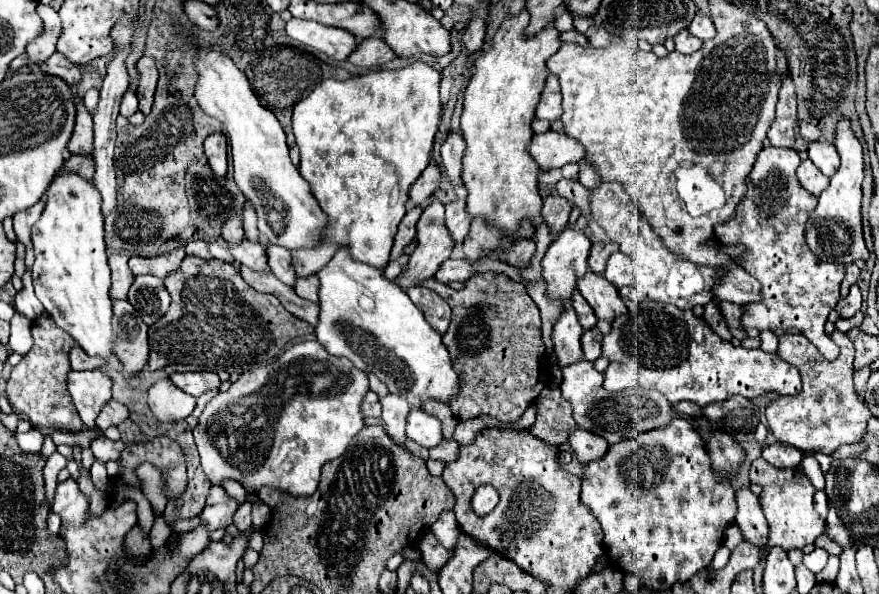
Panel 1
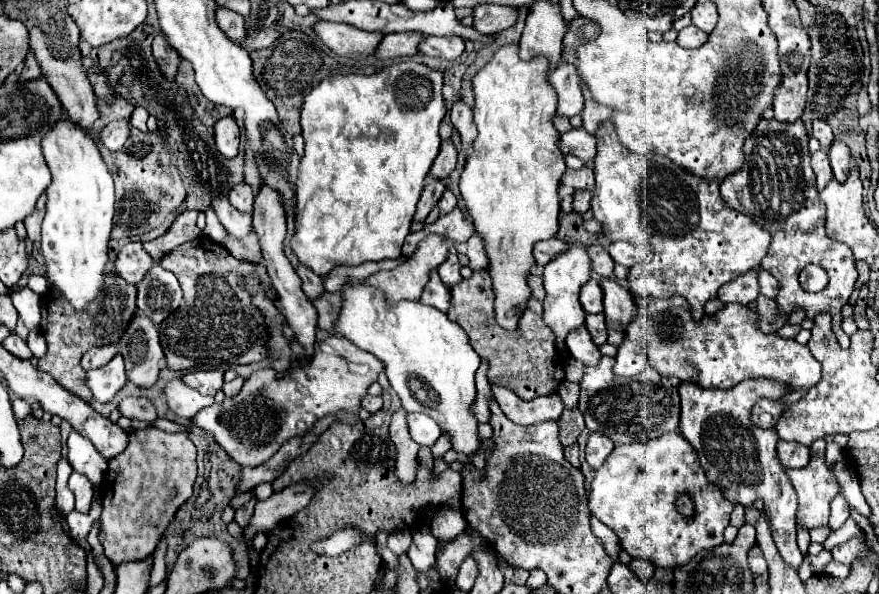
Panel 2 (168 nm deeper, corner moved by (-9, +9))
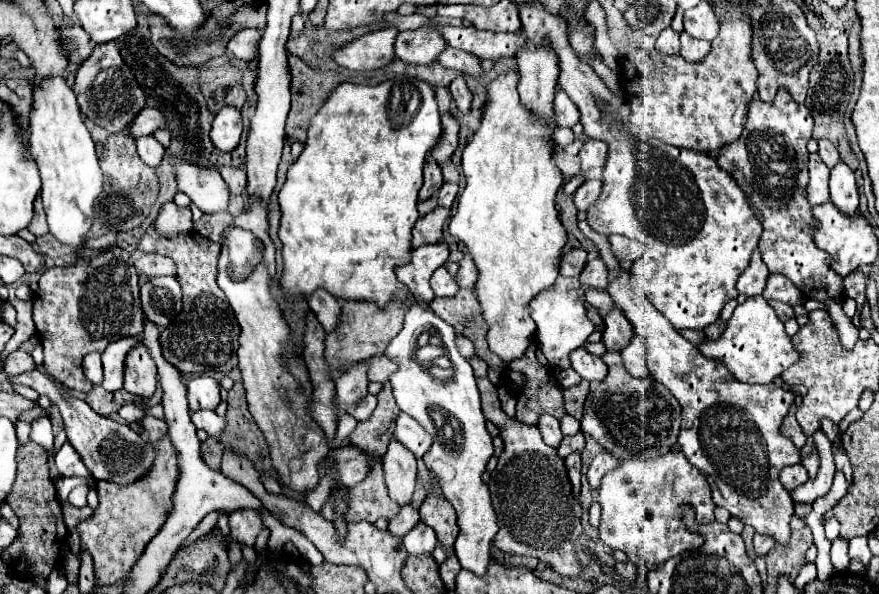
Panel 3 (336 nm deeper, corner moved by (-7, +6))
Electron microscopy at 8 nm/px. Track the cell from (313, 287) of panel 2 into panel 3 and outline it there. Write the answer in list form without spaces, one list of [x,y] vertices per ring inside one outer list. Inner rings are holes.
[[[315,290],[309,298],[309,308],[317,316],[317,320],[325,328],[325,332],[329,334],[329,328],[333,328],[333,324],[337,324],[337,312],[341,312],[339,300],[335,300],[325,290]]]

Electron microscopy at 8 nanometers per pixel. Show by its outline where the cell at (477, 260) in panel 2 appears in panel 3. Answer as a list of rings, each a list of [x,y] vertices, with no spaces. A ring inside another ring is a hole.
[[[465,254],[463,260],[459,262],[459,270],[455,274],[455,280],[457,280],[459,288],[473,288],[475,280],[477,280],[477,268],[475,268],[473,258],[469,254]]]

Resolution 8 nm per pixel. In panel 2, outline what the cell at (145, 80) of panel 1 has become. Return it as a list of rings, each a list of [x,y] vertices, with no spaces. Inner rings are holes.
[[[157,35],[153,41],[153,57],[155,57],[161,73],[167,75],[167,79],[173,79],[177,75],[179,53],[167,43],[167,39],[163,35]]]

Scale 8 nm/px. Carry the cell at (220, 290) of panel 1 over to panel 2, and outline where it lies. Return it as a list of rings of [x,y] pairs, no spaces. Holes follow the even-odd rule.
[[[201,235],[193,241],[187,241],[179,249],[173,249],[169,255],[165,255],[161,259],[161,267],[171,271],[179,279],[181,289],[183,289],[181,307],[159,325],[159,339],[161,339],[163,353],[167,357],[169,369],[175,369],[175,371],[177,369],[181,369],[181,371],[183,369],[223,369],[225,371],[233,365],[247,365],[247,363],[263,361],[267,357],[267,341],[271,335],[269,323],[267,323],[267,317],[261,313],[261,309],[255,309],[255,305],[251,301],[251,293],[247,293],[247,289],[243,285],[245,277],[249,275],[249,277],[257,279],[259,285],[263,287],[265,295],[271,301],[275,301],[275,293],[271,289],[265,265],[255,265],[255,269],[253,269],[253,263],[235,259],[223,245],[215,243],[207,235]]]

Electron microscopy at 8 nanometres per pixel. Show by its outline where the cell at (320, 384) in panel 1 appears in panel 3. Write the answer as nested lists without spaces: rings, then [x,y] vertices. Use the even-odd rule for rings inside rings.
[[[379,356],[379,358],[371,358],[373,362],[369,364],[369,380],[375,382],[387,382],[389,376],[393,372],[397,372],[397,364],[393,364],[393,360],[387,360],[387,356]]]

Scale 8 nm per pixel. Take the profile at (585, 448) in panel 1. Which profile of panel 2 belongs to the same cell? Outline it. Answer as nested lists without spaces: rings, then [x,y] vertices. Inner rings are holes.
[[[591,433],[589,435],[589,443],[587,443],[587,449],[585,449],[585,459],[587,463],[593,467],[593,469],[599,469],[605,459],[609,457],[609,453],[613,451],[615,443],[607,437],[607,435],[601,435],[601,433]]]

